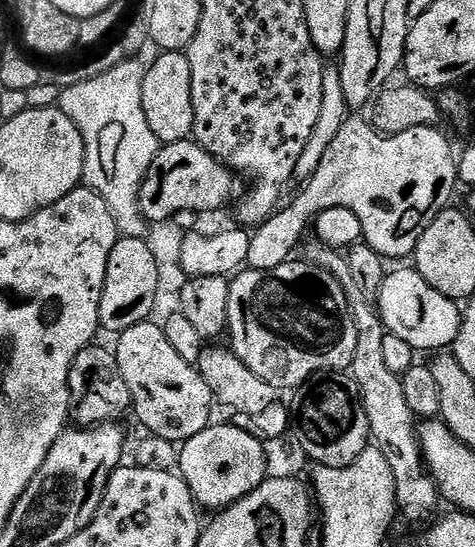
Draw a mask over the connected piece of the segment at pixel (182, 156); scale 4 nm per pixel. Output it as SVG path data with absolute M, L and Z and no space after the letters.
M194 140L178 141L163 145L153 159L139 193L139 207L148 222L167 220L179 211L219 213L236 196L236 174L219 162L207 149L196 145Z

